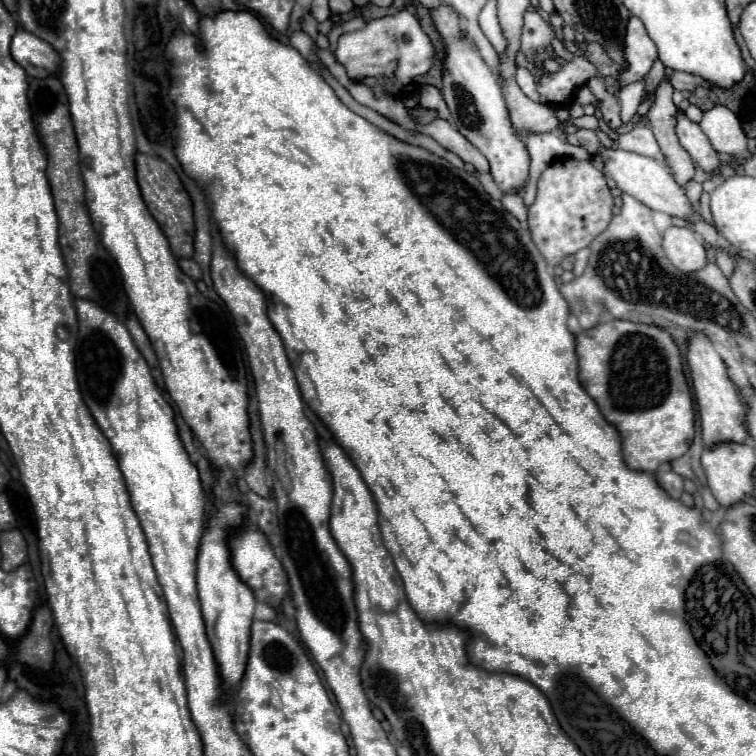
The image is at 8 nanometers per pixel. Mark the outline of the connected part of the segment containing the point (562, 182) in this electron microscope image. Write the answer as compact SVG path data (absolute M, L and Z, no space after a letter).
M558 160L552 162L538 178L538 194L528 212L528 226L536 248L550 266L562 262L564 256L592 244L602 234L612 218L614 198L604 174L588 160Z

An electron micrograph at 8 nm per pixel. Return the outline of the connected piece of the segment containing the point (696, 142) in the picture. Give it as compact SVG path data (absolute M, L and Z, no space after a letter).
M684 112L676 114L676 136L682 144L682 148L696 160L704 172L714 172L720 164L716 150L712 148L706 134L700 130L698 124L688 120Z

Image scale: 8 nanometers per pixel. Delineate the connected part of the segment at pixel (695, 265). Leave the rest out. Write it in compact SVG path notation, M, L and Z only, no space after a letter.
M672 226L664 234L662 250L680 272L696 272L706 264L706 250L690 228Z

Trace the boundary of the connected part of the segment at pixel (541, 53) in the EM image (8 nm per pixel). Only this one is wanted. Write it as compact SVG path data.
M534 10L524 12L524 28L522 28L522 52L530 62L536 58L546 60L546 46L552 40L552 30L550 26L540 18L540 14Z

